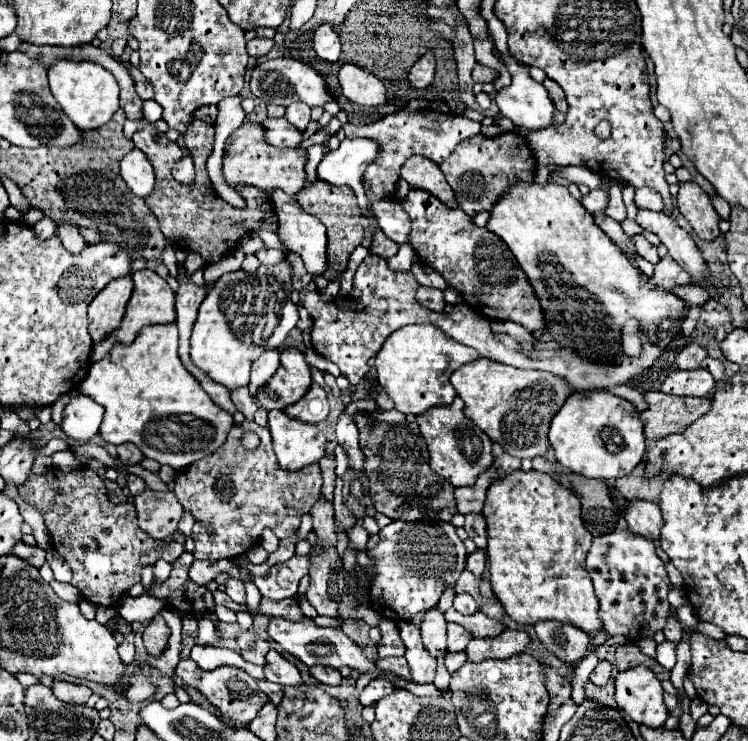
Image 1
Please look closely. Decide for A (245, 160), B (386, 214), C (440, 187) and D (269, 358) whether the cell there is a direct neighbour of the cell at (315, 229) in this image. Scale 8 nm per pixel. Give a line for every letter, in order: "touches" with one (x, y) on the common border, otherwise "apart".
A: touches (283, 192)
B: apart
C: apart
D: apart

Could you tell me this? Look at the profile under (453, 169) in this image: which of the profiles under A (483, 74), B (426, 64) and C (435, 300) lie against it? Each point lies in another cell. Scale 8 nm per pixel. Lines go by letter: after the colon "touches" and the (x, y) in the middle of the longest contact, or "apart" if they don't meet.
A: apart
B: apart
C: apart

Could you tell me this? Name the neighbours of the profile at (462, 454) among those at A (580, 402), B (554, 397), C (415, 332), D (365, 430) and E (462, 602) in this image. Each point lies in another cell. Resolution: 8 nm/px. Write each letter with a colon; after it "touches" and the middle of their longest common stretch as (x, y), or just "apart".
A: apart
B: touches (472, 420)
C: touches (437, 406)
D: touches (428, 457)
E: apart

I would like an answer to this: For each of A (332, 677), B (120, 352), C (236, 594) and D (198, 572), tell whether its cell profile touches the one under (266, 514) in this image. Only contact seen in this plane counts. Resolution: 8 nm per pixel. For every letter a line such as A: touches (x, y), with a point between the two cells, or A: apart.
A: apart
B: touches (212, 452)
C: apart
D: touches (214, 561)

